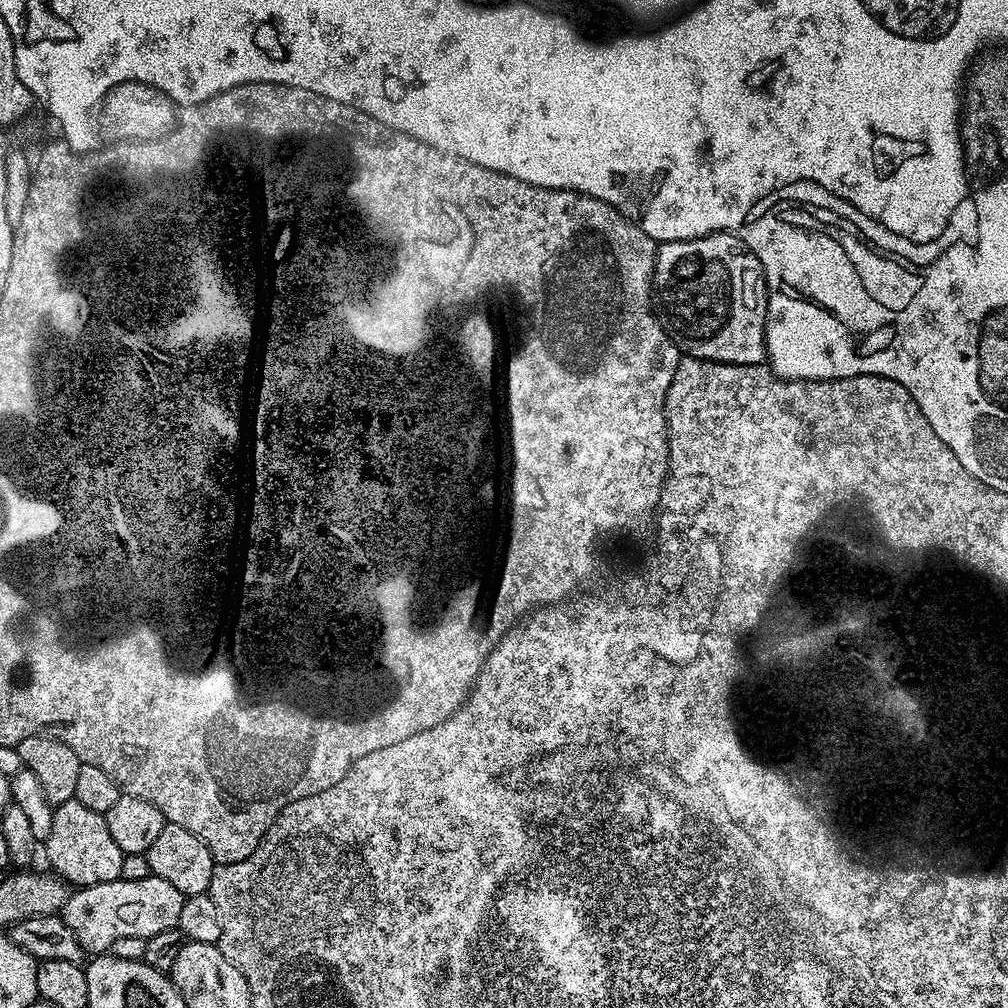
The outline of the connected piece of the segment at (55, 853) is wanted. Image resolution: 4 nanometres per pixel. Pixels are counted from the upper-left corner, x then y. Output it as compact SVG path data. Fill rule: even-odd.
M71 800L55 805L52 813L54 814L54 826L50 828L46 847L48 847L49 864L47 867L55 875L76 888L120 879L122 858L125 855L122 850L118 850L104 821L103 812L89 810L86 806L82 806L82 802Z

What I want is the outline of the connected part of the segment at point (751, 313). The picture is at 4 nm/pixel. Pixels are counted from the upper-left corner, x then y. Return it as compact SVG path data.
M716 230L696 240L661 243L656 257L654 288L671 335L689 357L716 360L719 364L765 363L768 355L768 280L762 262L735 232Z

